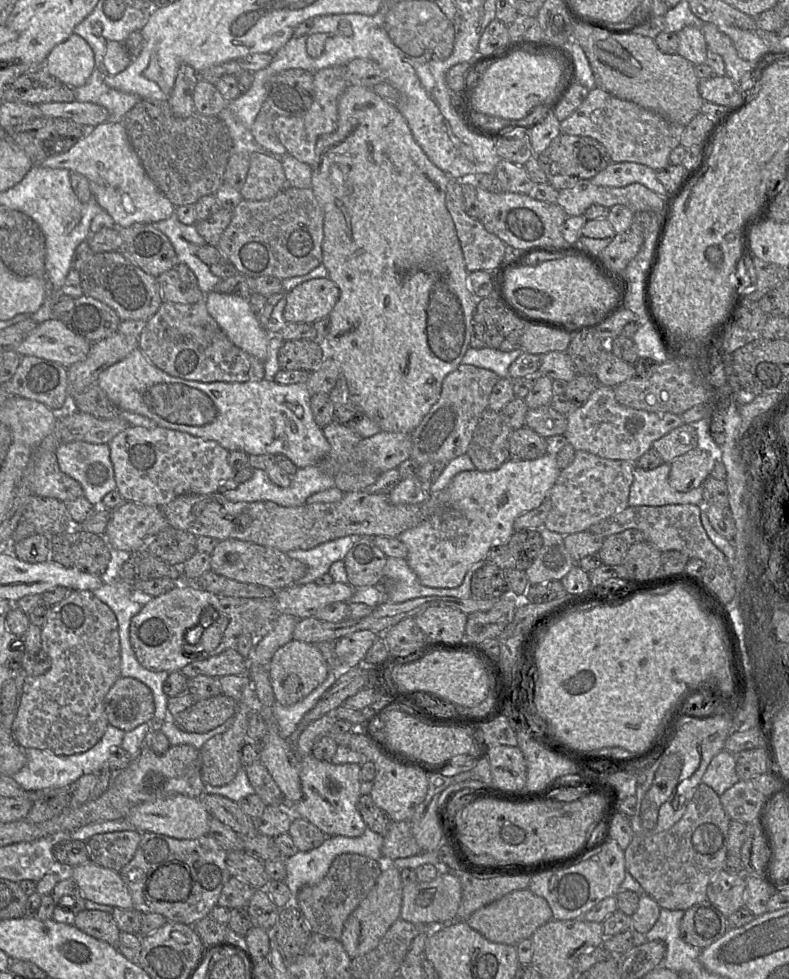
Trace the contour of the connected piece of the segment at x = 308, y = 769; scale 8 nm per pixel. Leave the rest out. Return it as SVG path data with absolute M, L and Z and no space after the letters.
M312 754L301 758L300 782L302 799L296 804L285 800L284 809L293 816L306 819L318 827L326 836L344 836L356 838L361 836L367 826L358 811L360 793L359 764L335 765L332 762L316 759Z

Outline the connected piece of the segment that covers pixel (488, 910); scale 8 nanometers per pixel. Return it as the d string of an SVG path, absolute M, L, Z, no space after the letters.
M529 889L511 892L502 898L478 909L466 923L490 942L516 946L524 939L531 939L533 933L552 919L547 901Z

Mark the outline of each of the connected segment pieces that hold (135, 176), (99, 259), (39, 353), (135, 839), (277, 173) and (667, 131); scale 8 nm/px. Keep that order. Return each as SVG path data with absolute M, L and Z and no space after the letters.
M104 122L88 129L86 135L67 152L49 157L40 165L46 168L66 169L71 173L75 172L85 176L93 197L100 207L113 218L118 228L130 227L136 223L152 224L169 218L175 211L175 206L145 172L122 123Z
M118 251L93 254L79 270L79 277L83 294L109 306L121 321L147 321L163 303L157 279L131 264Z
M55 318L38 324L14 351L21 356L36 356L68 368L83 360L91 345Z
M117 831L93 836L87 841L89 860L120 872L133 859L142 833Z
M262 153L250 154L249 170L240 190L244 200L262 201L273 198L280 191L288 187L280 160L280 156L267 155Z
M595 87L581 105L565 120L560 122L561 134L586 136L601 143L611 162L634 162L660 170L669 164L671 151L680 145L685 126L669 120L641 106L618 99Z

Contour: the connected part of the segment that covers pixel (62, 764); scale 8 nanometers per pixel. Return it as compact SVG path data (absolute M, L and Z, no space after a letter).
M108 725L102 739L90 750L69 756L58 756L50 750L35 748L25 749L27 762L19 770L13 779L26 791L47 791L48 789L69 788L82 776L91 773L100 773L107 768L107 763L112 751L117 747L122 747L126 732Z

